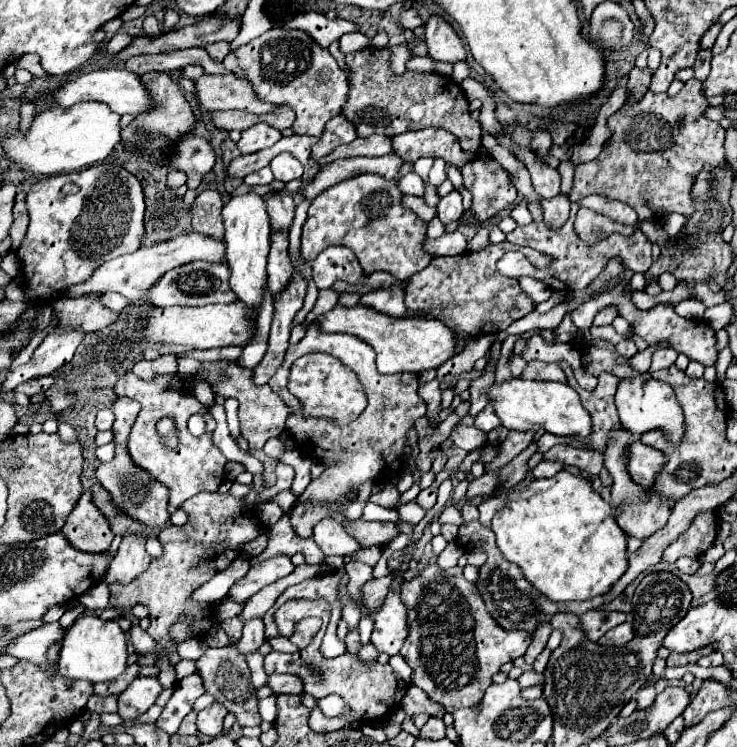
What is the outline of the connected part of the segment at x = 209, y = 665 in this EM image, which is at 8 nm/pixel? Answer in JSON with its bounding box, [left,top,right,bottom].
[197,646,261,726]

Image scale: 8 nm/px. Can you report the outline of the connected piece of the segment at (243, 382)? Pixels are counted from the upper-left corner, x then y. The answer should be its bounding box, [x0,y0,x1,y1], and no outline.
[199,362,289,448]

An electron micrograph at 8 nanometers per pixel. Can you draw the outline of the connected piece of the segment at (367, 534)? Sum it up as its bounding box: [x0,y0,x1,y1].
[343,518,399,548]

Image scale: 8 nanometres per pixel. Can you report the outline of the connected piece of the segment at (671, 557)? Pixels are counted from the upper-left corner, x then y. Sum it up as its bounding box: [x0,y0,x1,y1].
[663,510,717,562]

